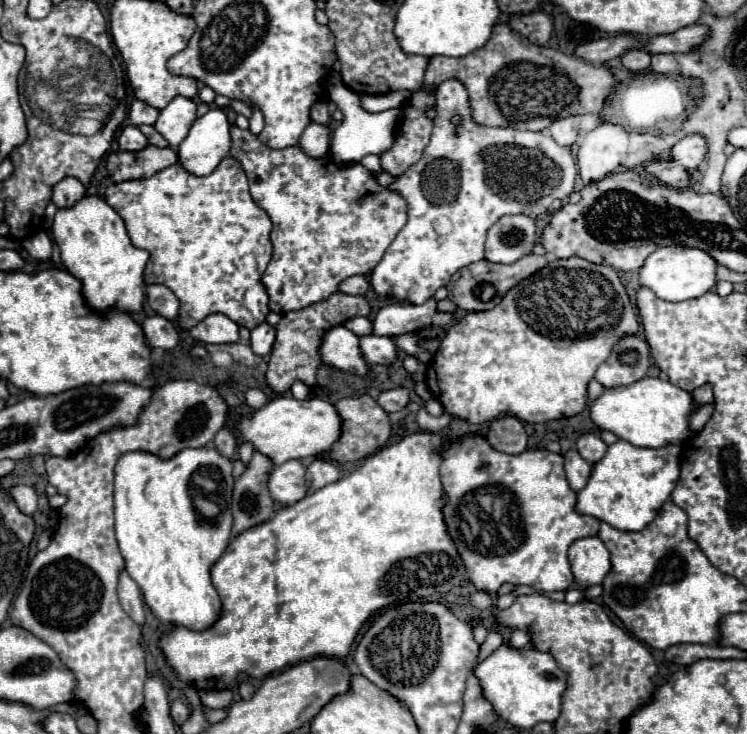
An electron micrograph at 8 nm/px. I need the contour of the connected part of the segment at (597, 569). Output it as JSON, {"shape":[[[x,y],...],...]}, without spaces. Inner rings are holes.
{"shape":[[[585,537],[573,541],[573,545],[569,547],[569,561],[575,581],[581,587],[603,583],[605,575],[611,571],[609,551],[599,537]]]}

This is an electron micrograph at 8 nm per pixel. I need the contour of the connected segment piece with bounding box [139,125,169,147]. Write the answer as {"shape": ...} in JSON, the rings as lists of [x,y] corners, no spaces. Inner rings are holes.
{"shape":[[[139,125],[139,129],[141,129],[141,133],[149,139],[151,145],[155,145],[155,147],[167,147],[167,145],[169,145],[155,127],[151,127],[151,125]]]}

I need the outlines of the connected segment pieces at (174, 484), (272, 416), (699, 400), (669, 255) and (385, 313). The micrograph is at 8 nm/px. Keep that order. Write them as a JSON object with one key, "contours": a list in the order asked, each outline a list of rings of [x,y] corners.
{"contours":[[[[215,447],[181,449],[171,459],[161,459],[149,451],[125,453],[115,465],[115,533],[127,573],[143,591],[153,615],[167,625],[183,625],[195,631],[213,625],[221,611],[221,601],[211,585],[209,569],[225,551],[231,539],[231,491],[233,461]]],[[[275,397],[239,425],[239,443],[251,441],[253,447],[273,459],[275,465],[281,465],[289,459],[307,459],[321,455],[333,447],[341,437],[341,415],[333,403],[321,397],[311,397],[299,401],[295,397]]],[[[705,383],[705,385],[697,387],[697,389],[693,391],[693,397],[695,397],[695,405],[713,403],[713,385],[711,385],[711,383]]],[[[669,245],[651,253],[641,267],[639,281],[643,287],[649,287],[657,297],[665,301],[685,301],[699,297],[711,291],[717,283],[717,261],[699,247],[685,245]]],[[[435,299],[425,301],[423,305],[413,303],[393,303],[383,307],[373,325],[375,335],[397,337],[403,333],[419,333],[425,327],[449,327],[453,323],[453,313],[443,313],[437,309]]]]}

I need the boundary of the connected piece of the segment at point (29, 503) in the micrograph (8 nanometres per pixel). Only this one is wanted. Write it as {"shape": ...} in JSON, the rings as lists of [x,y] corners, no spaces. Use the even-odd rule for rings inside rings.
{"shape":[[[15,485],[9,489],[9,495],[25,515],[33,515],[37,509],[37,493],[33,487],[27,485]]]}

